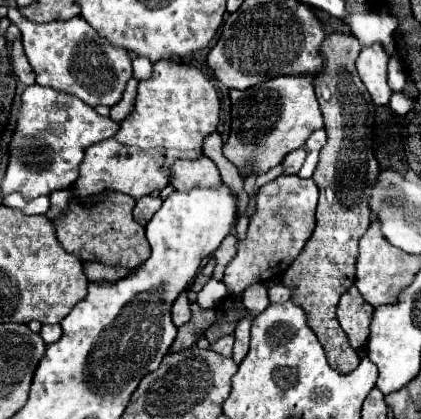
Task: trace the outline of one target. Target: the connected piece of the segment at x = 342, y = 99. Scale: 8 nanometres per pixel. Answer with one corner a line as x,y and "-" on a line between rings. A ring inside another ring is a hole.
343,33
327,35
321,45
323,69
317,73
317,77
313,77
313,87
325,117
327,145
321,149
319,163
313,173
313,181
319,187
317,227
299,257
283,275
283,285
295,289
291,301
305,309
309,315
309,327
319,337
329,365
339,373
357,369
361,361
357,351
351,349
347,335
335,317
335,307
343,291
355,283
359,239
371,225
371,211
367,203
379,171
377,159
373,155
375,105
355,69
359,51
361,43
353,35

